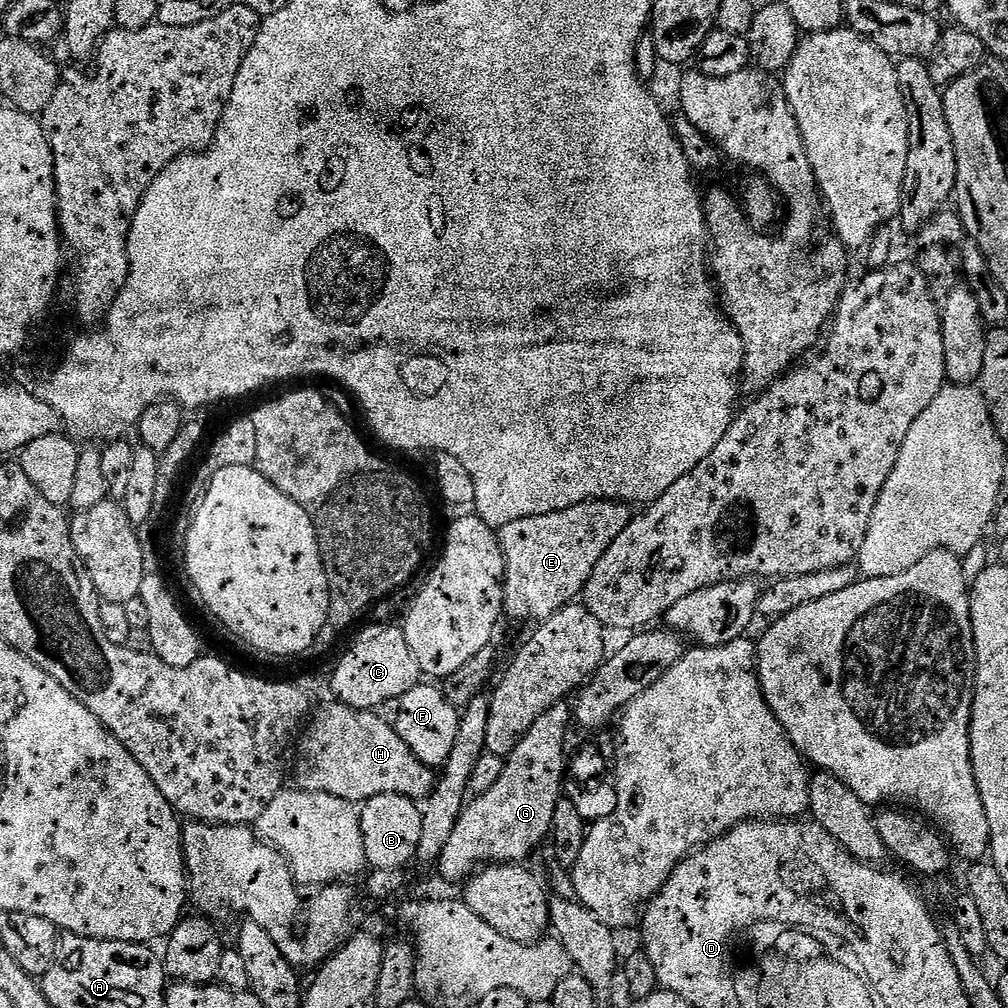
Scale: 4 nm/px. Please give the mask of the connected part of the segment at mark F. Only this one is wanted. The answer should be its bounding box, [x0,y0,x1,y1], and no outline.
[394,682,461,770]

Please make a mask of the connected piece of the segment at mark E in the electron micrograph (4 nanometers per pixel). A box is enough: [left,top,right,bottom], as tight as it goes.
[498,500,629,622]

